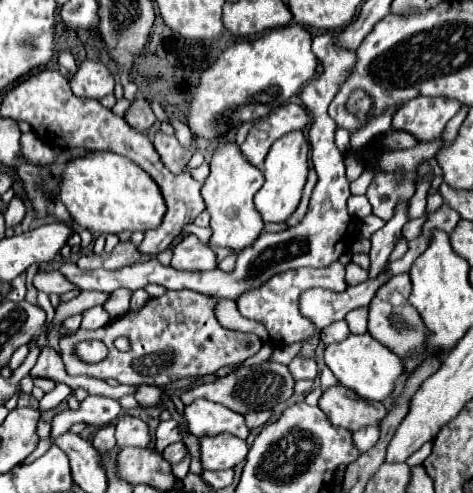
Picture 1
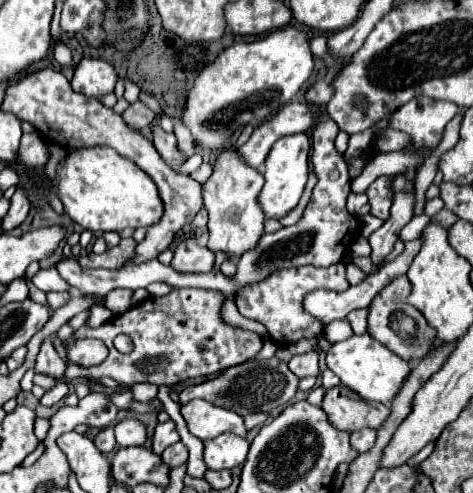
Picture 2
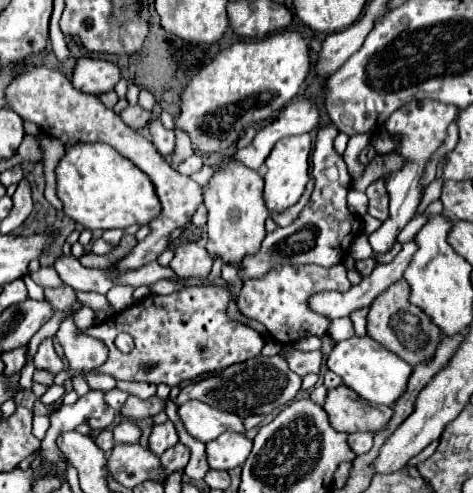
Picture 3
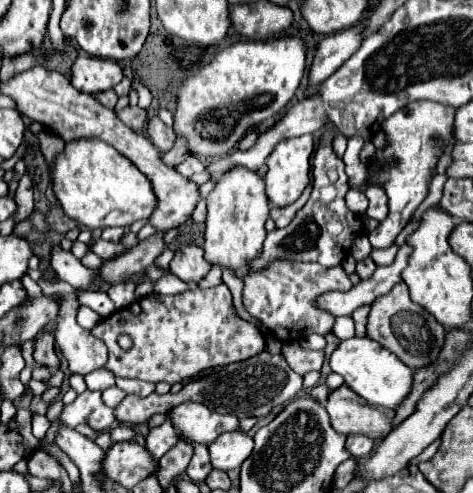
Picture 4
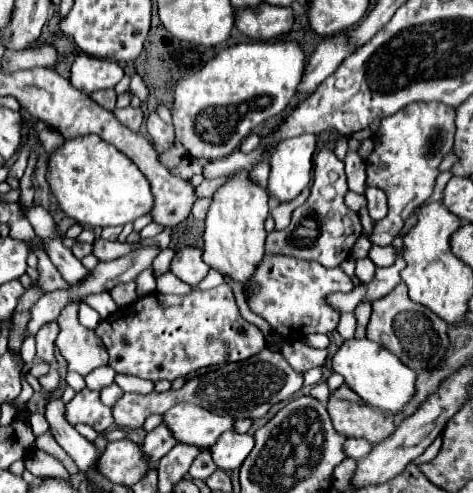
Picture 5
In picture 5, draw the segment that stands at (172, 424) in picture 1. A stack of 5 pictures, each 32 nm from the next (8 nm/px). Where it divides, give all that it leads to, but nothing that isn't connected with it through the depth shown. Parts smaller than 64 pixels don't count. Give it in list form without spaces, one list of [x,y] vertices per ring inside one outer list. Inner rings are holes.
[[[160,424],[158,428],[154,428],[152,432],[146,434],[144,444],[142,444],[142,452],[144,452],[146,460],[154,466],[154,464],[158,464],[158,460],[160,460],[168,450],[172,450],[174,446],[176,446],[176,440],[172,438],[170,430]]]

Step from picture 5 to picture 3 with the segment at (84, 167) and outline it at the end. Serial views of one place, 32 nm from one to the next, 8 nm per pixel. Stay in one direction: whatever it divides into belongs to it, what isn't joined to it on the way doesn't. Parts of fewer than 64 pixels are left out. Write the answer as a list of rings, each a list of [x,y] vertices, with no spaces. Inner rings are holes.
[[[104,142],[66,146],[56,166],[56,196],[64,204],[64,214],[88,230],[150,224],[160,212],[160,200],[150,178]]]

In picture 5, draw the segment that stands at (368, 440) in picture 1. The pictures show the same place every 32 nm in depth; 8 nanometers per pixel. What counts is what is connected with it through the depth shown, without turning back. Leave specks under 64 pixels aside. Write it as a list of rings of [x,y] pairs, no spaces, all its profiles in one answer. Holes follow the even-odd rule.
[[[348,438],[344,442],[344,452],[348,458],[360,460],[364,456],[368,456],[368,452],[372,450],[372,444],[368,444],[368,440],[360,440],[360,438]]]

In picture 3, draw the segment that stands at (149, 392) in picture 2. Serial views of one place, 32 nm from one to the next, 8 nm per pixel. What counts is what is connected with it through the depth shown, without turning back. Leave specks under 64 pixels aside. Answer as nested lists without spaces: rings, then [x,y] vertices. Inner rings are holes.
[[[118,380],[116,386],[120,390],[124,390],[124,392],[128,392],[128,394],[134,394],[134,396],[142,398],[142,400],[156,394],[156,384],[148,384],[148,382],[124,382],[124,380]]]

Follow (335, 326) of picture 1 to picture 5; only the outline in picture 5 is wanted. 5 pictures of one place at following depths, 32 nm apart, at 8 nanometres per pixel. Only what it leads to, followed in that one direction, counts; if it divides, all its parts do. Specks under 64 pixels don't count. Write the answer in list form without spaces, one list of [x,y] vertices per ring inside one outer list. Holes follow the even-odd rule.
[[[348,312],[348,316],[342,316],[336,330],[338,330],[344,338],[352,338],[352,336],[354,336],[354,330],[356,330],[356,316],[354,316],[354,312]]]

